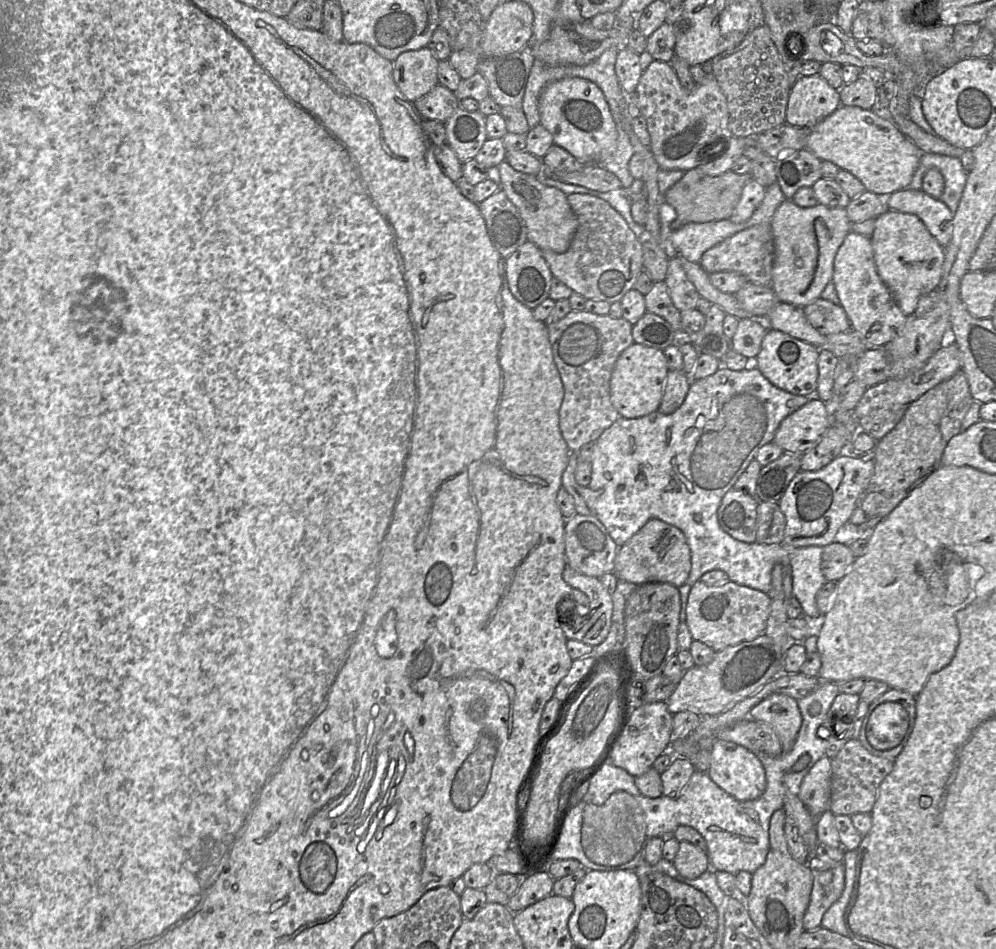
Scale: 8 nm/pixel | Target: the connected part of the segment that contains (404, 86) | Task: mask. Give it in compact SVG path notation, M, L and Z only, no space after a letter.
M428 47L401 53L393 61L393 79L411 102L419 100L438 84L439 60Z

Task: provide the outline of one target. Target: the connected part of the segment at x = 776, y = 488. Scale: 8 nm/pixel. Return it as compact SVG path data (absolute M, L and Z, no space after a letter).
M785 452L775 461L763 466L756 485L756 499L759 502L778 502L788 485L801 471L802 454Z

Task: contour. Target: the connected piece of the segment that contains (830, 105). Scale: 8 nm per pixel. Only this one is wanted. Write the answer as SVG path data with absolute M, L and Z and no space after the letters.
M820 74L801 76L792 86L786 123L799 128L812 128L839 106L840 93Z

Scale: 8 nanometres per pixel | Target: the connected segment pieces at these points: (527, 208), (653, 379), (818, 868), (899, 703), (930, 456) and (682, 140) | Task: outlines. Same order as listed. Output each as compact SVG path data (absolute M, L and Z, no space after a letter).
M507 161L499 166L500 189L518 210L527 230L527 241L540 250L563 253L568 250L578 227L567 195L559 189L541 184L536 175L529 175L514 170Z
M637 343L627 347L610 378L610 400L620 417L639 418L658 411L669 370L663 351Z
M811 855L807 865L812 874L812 890L803 916L803 928L812 931L821 927L826 910L841 896L845 885L843 862L822 860Z
M889 688L870 703L860 728L862 745L871 754L894 761L907 743L916 720L916 697L908 692Z
M960 369L909 404L898 424L876 442L872 452L874 473L849 522L863 530L872 530L912 488L933 473L941 465L944 449L950 439L962 432L963 419L973 402L967 377Z
M653 60L643 71L635 91L628 96L639 109L647 124L650 135L650 150L660 169L688 171L701 164L706 164L721 156L720 149L726 146L732 137L729 129L729 111L726 98L717 80L712 74L706 74L703 82L695 89L685 89L670 63Z

